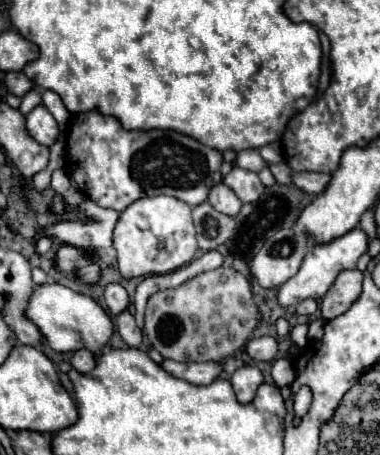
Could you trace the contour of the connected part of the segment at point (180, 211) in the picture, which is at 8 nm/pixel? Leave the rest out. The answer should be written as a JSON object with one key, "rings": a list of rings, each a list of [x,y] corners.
{"rings":[[[165,194],[139,198],[119,214],[119,222],[113,232],[113,244],[123,278],[129,280],[147,274],[169,274],[189,264],[197,252],[191,206]]]}

